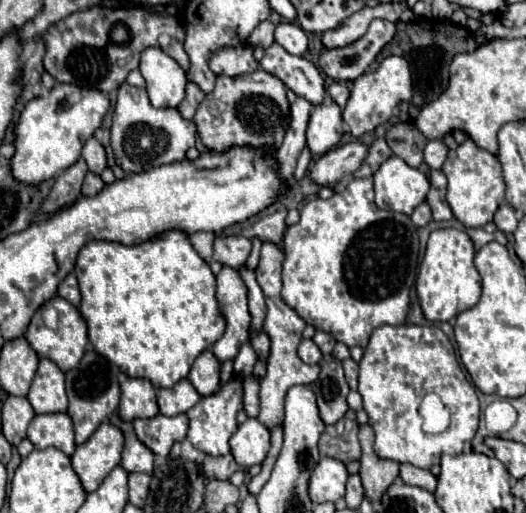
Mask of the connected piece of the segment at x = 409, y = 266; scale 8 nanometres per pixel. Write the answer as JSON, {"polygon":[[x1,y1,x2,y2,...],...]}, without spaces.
{"polygon":[[352,179,342,193,334,193,330,199,312,199,312,201,308,201,300,211,300,221,296,225,288,227,288,231,284,235,284,255,286,255,286,259,284,259,284,265,282,265,282,281,284,281,282,299,306,323,314,325,320,331,326,331,326,333,334,335,336,341,342,341,348,347,354,347,354,345,366,347,368,341,370,341,370,335,372,335,372,331,376,327,380,327,380,325,402,325,406,321,406,315,408,315,408,309,410,309,410,289,414,285,416,265,418,265,418,229,416,229,416,225,412,223,412,219,408,215,394,213,394,211,384,211,384,209,376,207,372,179]]}

